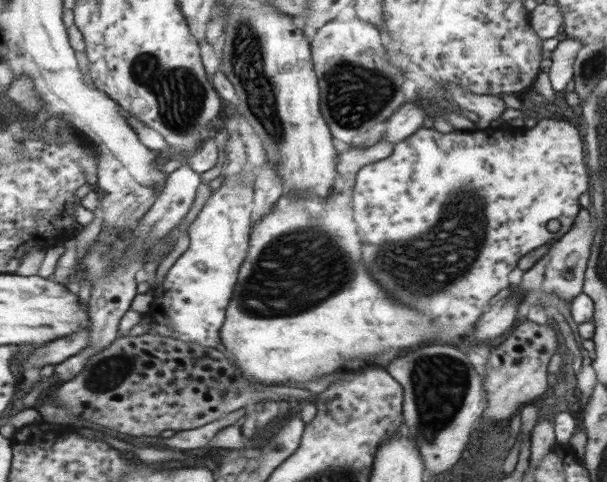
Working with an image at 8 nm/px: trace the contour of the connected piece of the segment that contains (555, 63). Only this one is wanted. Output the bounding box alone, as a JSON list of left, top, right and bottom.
[547,37,583,92]

